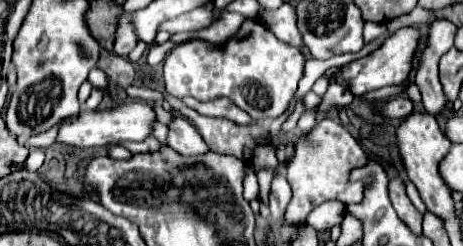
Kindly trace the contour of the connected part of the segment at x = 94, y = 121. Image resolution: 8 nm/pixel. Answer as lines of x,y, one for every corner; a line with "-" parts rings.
126,101
106,111
82,109
78,117
74,117
70,123
60,125
56,143
74,149
88,149
88,147
102,147
102,145
118,145
120,141
142,141
150,135
150,125
154,119
156,117
152,107
144,101

